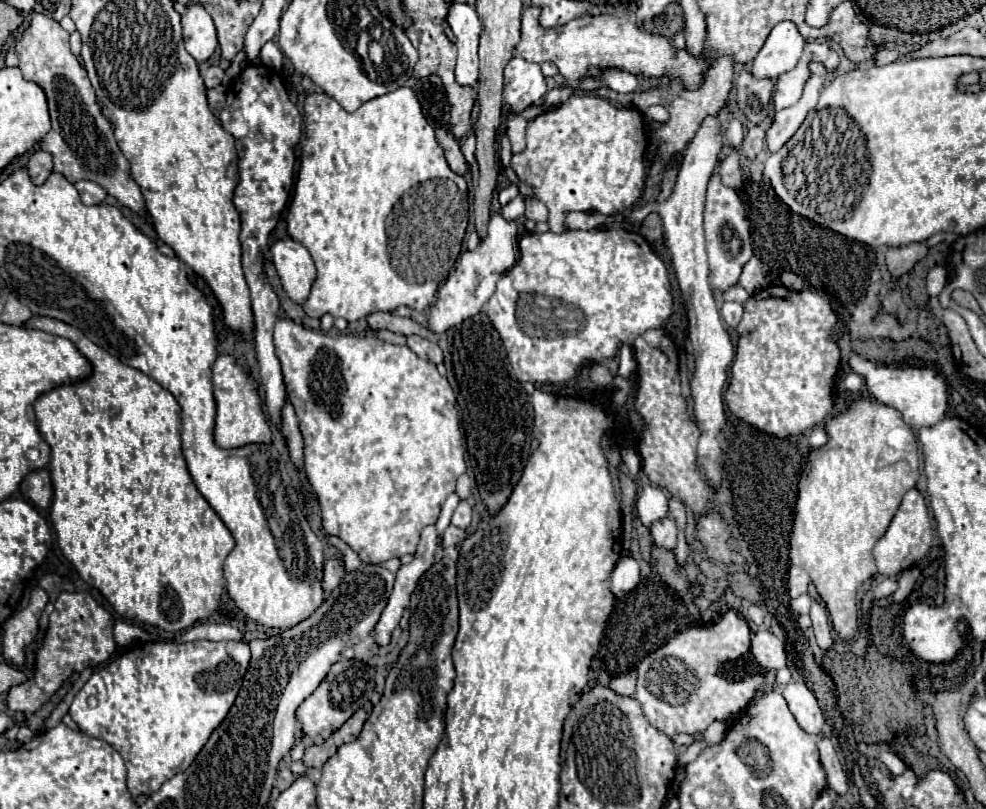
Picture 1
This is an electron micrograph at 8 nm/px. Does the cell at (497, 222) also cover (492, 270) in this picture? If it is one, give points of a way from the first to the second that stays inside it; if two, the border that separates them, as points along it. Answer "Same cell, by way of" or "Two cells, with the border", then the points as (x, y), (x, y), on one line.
Same cell, by way of (501, 246)

